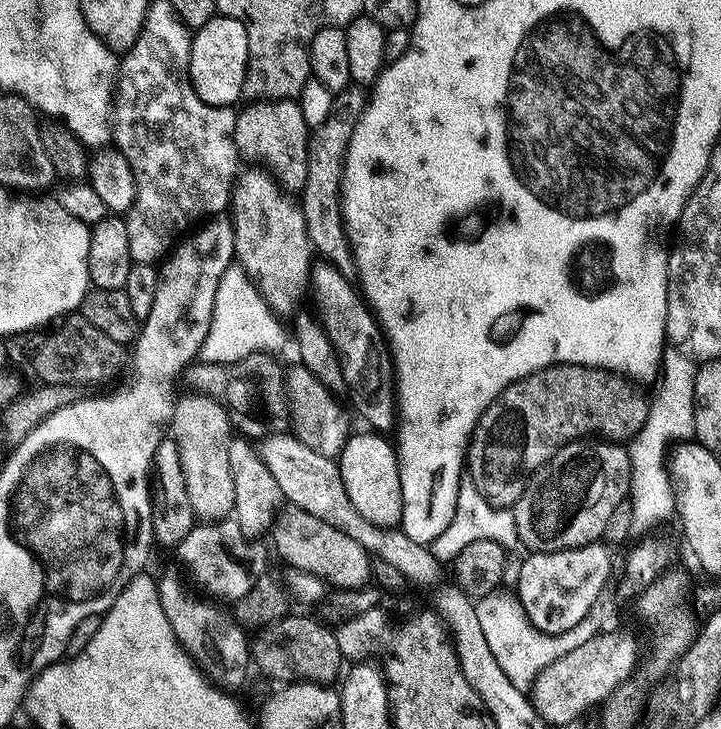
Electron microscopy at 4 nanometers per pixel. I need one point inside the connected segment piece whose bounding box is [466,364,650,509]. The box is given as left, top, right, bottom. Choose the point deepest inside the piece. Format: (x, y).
(539, 415)

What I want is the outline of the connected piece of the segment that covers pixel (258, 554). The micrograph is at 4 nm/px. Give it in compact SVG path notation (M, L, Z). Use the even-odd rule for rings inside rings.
M234 518L215 522L200 522L182 538L178 545L180 560L188 567L188 572L200 584L208 587L207 595L220 602L235 602L242 599L254 583L254 577L265 575L268 564L268 552L260 542L248 549L249 541L245 539L242 526ZM252 556L252 560L251 560ZM253 572L253 576L252 576Z

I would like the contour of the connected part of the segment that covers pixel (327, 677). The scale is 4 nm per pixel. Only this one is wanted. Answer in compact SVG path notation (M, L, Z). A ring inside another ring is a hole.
M289 614L284 619L267 625L257 640L255 637L250 648L255 667L256 664L260 667L261 674L277 680L275 683L280 686L309 682L331 685L332 679L341 675L342 657L335 631L327 623L316 620L311 620L308 616Z

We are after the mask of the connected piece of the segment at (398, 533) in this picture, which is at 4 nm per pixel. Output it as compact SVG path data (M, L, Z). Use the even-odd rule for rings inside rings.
M292 434L266 436L259 441L258 451L262 462L266 462L270 474L274 474L274 482L278 482L285 501L291 507L306 510L306 514L314 514L314 518L330 522L334 530L350 534L350 538L361 544L369 556L390 562L390 566L402 570L405 581L432 584L439 578L442 564L429 545L406 538L402 530L374 526L366 522L366 518L362 518L358 510L354 510L354 502L350 502L350 494L346 494L346 486L342 482L339 463L333 457L314 454L310 446L306 446Z

